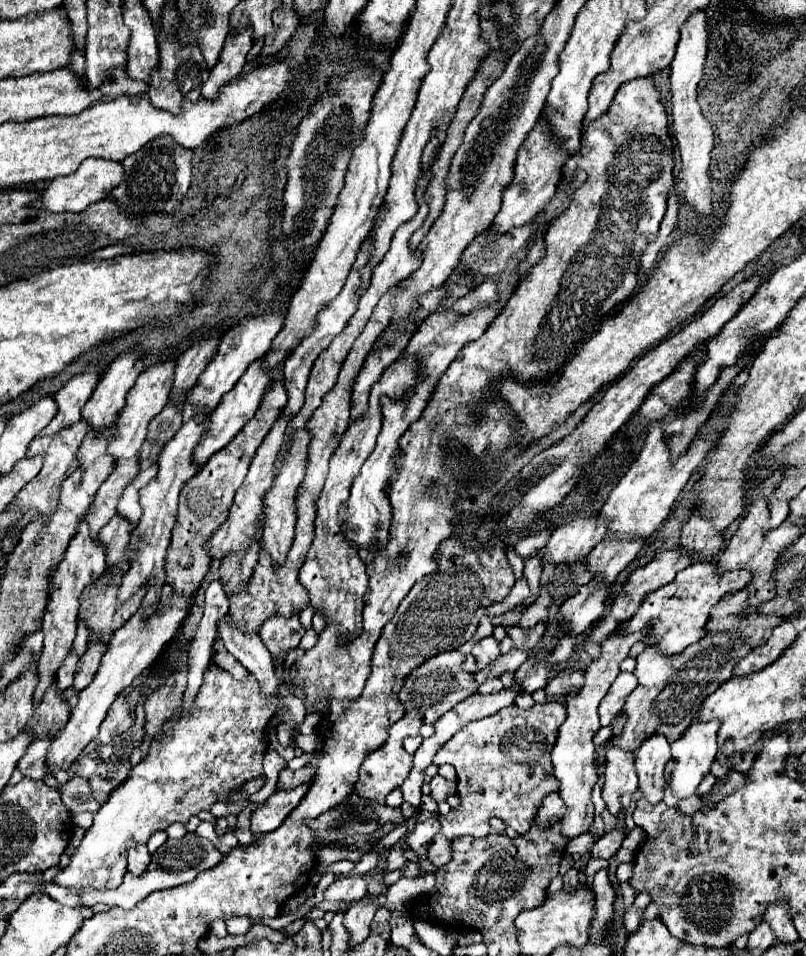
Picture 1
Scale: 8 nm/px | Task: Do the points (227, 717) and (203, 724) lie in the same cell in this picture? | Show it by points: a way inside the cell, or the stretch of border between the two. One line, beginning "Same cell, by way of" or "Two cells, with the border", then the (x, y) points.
Same cell, by way of (226, 713)

